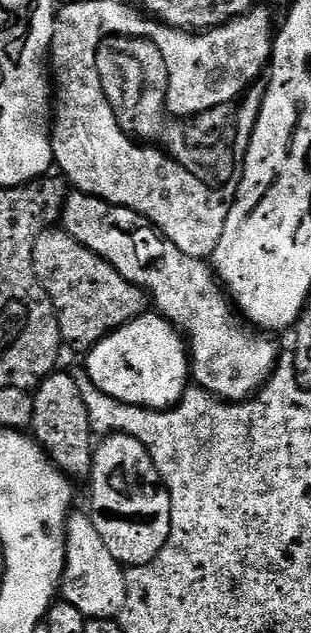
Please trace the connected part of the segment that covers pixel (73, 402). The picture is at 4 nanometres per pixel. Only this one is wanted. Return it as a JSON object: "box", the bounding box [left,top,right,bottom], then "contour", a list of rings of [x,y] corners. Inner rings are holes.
{"box":[32,371,95,479],"contour":[[[55,371],[44,377],[33,393],[32,436],[45,450],[49,460],[70,479],[88,478],[93,471],[95,434],[87,415],[87,403],[79,395],[77,378],[71,372]],[[94,440],[94,441],[93,441]]]}

